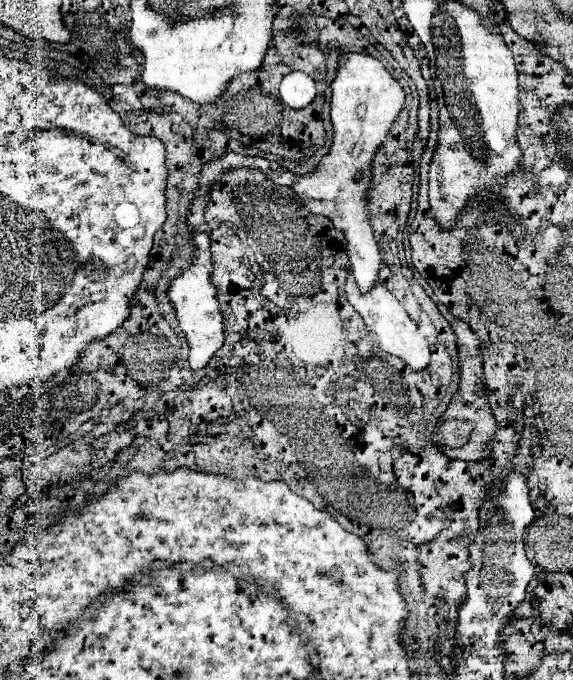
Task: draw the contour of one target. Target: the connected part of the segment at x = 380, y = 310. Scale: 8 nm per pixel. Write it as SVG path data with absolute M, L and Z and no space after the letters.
M348 267L348 279L346 279L346 297L350 301L350 305L360 313L360 317L364 319L366 327L378 337L378 345L380 349L384 349L390 355L396 355L400 359L404 359L412 369L424 369L430 361L430 349L428 349L428 341L418 333L416 323L408 317L408 313L404 311L404 307L400 305L400 301L384 287L382 281L376 281L372 291L368 291L368 295L360 293L360 289L356 287L352 269Z

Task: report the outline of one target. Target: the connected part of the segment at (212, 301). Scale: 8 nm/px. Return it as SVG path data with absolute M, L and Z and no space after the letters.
M198 187L194 193L194 201L190 207L190 213L186 217L186 227L192 233L192 239L196 243L196 251L192 255L192 263L188 265L188 269L184 269L178 277L174 277L170 281L170 289L168 289L168 299L174 307L174 315L178 319L178 327L182 329L182 333L188 339L188 347L190 347L190 355L188 355L188 363L192 371L198 371L202 367L206 367L206 363L210 361L210 357L222 347L224 343L224 325L222 325L222 313L220 313L220 305L216 299L216 289L210 283L210 271L212 271L212 261L210 261L210 241L208 241L208 227L200 215L200 205L204 205L208 199L208 187Z

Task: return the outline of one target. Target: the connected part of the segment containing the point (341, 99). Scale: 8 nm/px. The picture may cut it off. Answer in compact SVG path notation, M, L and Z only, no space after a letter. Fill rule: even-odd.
M340 53L338 69L330 87L330 117L334 127L330 151L322 157L320 165L306 175L296 175L290 169L276 167L274 181L290 185L312 213L326 215L338 231L368 231L366 185L372 175L372 155L400 113L404 105L404 91L390 71L376 57L366 53Z

